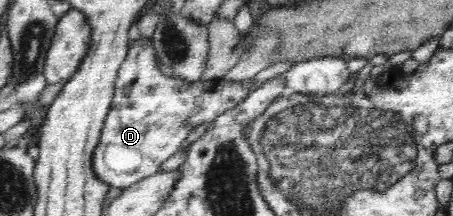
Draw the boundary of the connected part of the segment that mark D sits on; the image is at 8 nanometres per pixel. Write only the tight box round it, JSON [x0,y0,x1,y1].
[92,36,256,189]

